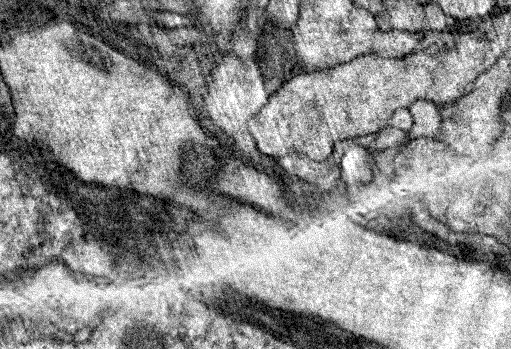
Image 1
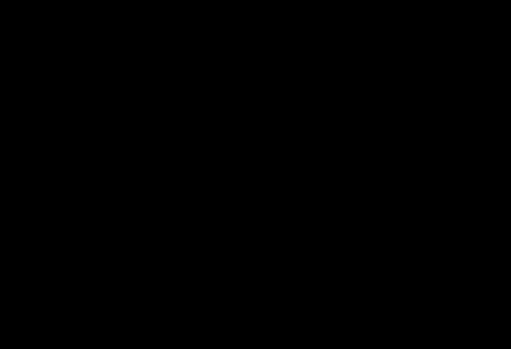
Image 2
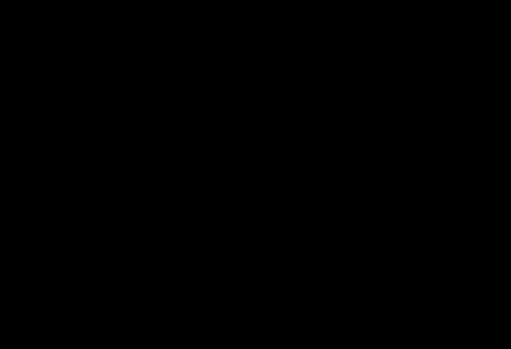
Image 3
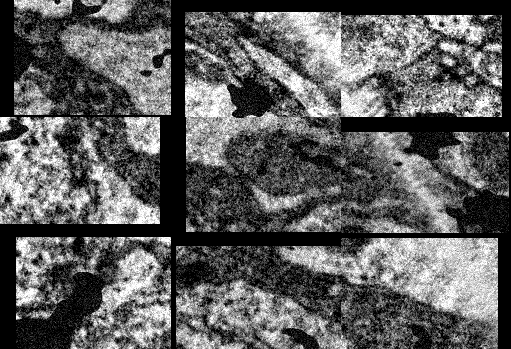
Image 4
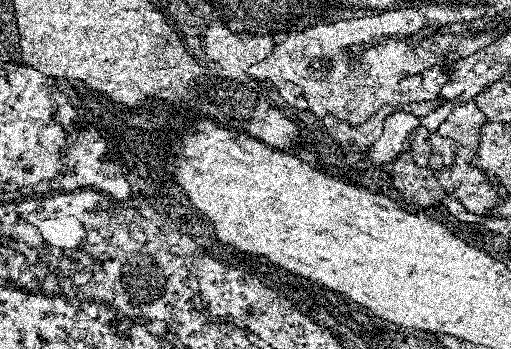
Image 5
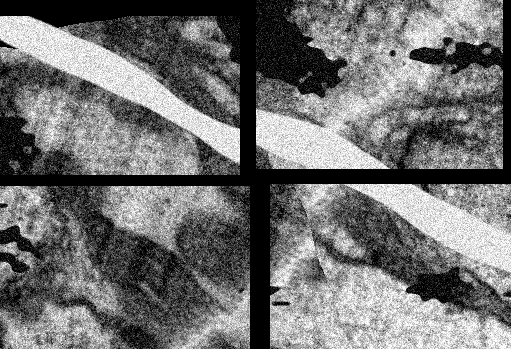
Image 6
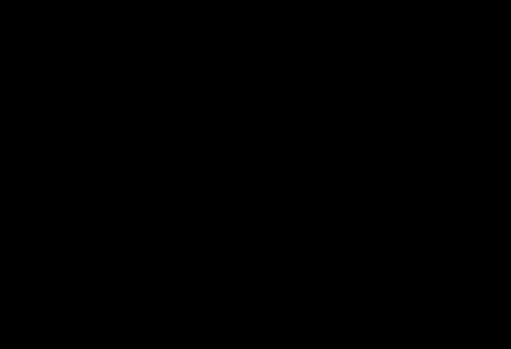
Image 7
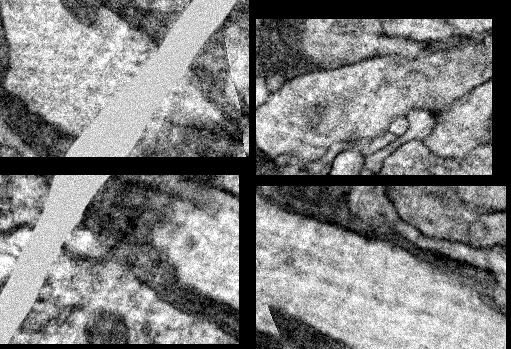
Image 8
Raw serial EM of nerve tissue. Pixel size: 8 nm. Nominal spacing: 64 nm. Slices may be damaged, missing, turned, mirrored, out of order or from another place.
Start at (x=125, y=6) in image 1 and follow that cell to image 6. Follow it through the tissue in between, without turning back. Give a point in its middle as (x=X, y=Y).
(x=194, y=31)

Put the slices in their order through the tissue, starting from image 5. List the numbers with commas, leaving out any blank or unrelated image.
5, 8, 1, 6, 4

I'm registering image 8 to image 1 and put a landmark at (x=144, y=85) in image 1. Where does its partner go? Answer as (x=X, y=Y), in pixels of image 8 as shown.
(x=140, y=50)

